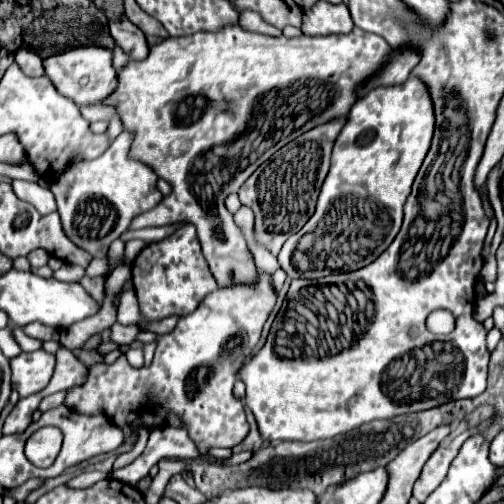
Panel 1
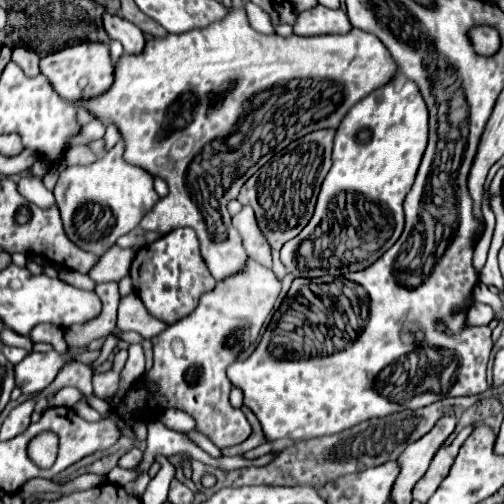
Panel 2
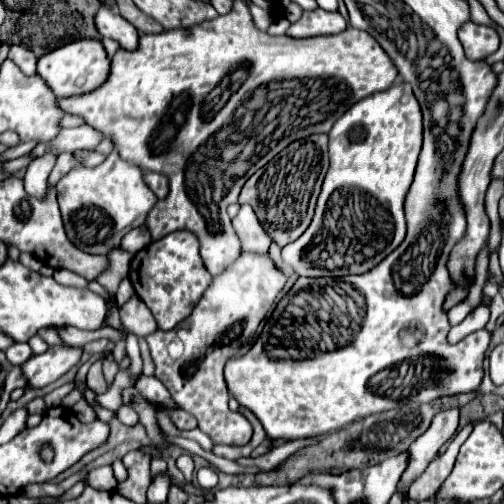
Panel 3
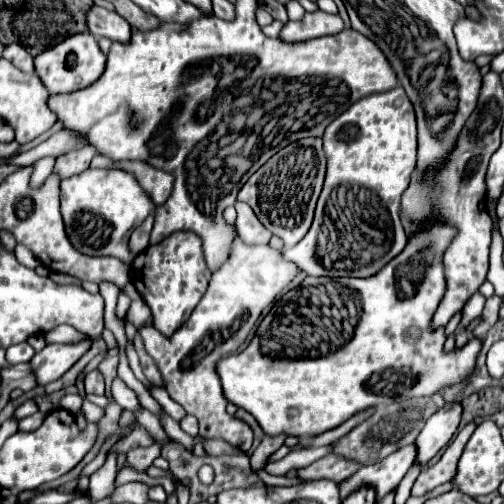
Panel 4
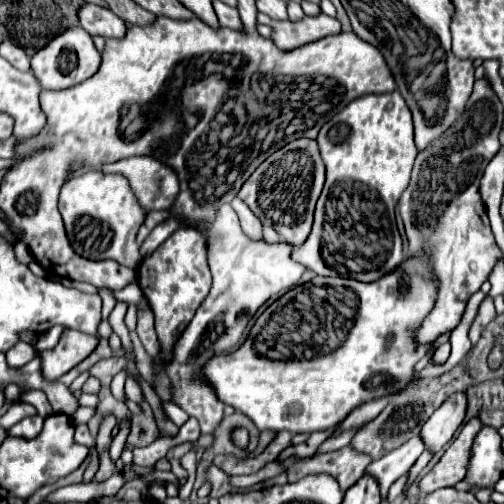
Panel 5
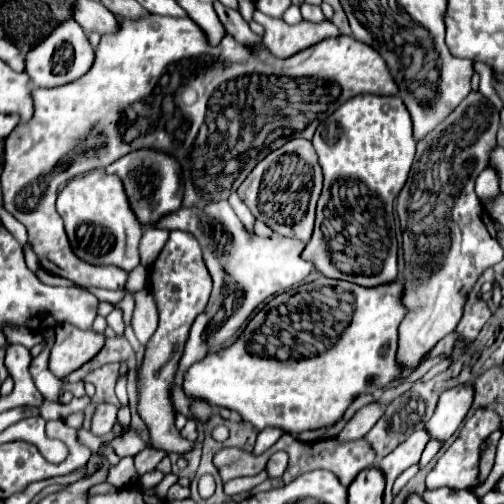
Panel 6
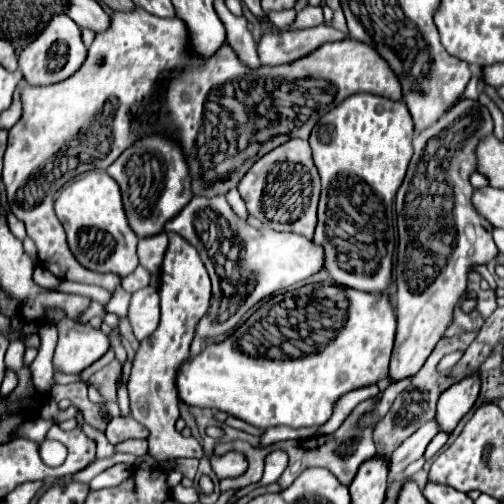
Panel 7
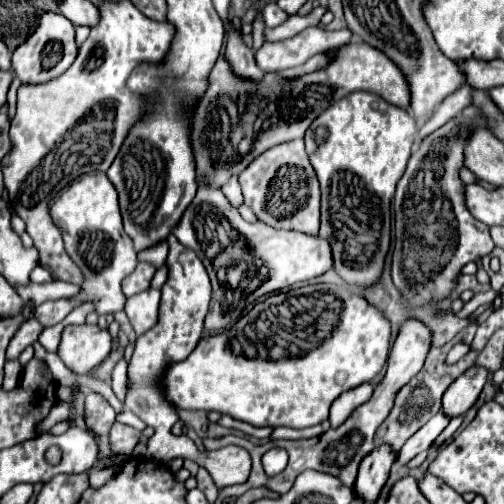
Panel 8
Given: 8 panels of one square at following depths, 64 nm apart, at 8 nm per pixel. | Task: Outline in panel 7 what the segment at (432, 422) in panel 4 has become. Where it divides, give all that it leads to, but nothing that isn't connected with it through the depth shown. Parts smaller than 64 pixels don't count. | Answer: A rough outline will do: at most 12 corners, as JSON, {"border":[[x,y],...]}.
{"border":[[468,376],[440,394],[434,418],[450,434],[474,406],[480,376]]}

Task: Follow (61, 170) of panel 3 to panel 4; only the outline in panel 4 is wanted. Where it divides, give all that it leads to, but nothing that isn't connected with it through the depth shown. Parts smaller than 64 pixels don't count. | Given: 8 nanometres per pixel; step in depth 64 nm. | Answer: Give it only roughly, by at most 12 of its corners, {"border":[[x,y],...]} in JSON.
{"border":[[93,146],[56,159],[53,171],[69,178],[89,167]]}

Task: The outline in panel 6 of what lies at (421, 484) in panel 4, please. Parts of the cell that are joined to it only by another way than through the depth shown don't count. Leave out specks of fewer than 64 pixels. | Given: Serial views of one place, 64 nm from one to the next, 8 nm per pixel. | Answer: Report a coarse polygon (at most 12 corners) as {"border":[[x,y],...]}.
{"border":[[478,410],[426,476],[426,488],[478,484],[480,444],[500,426]]}

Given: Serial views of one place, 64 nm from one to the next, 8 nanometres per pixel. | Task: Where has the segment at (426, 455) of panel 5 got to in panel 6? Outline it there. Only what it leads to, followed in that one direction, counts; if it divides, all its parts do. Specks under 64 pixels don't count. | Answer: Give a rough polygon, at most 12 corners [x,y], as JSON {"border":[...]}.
{"border":[[430,440],[418,462],[424,468],[442,448],[440,442]]}

